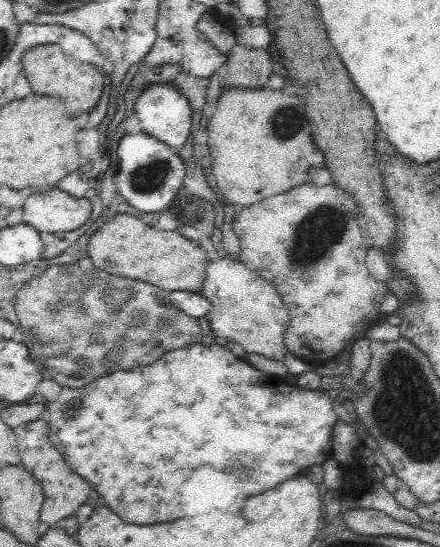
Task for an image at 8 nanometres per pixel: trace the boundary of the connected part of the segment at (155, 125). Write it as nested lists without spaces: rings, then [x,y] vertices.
[[[165,79],[150,80],[147,82],[146,90],[136,101],[134,113],[141,121],[142,131],[149,136],[165,143],[165,145],[180,152],[189,138],[190,128],[192,125],[191,105],[187,97],[177,89],[177,86]]]

